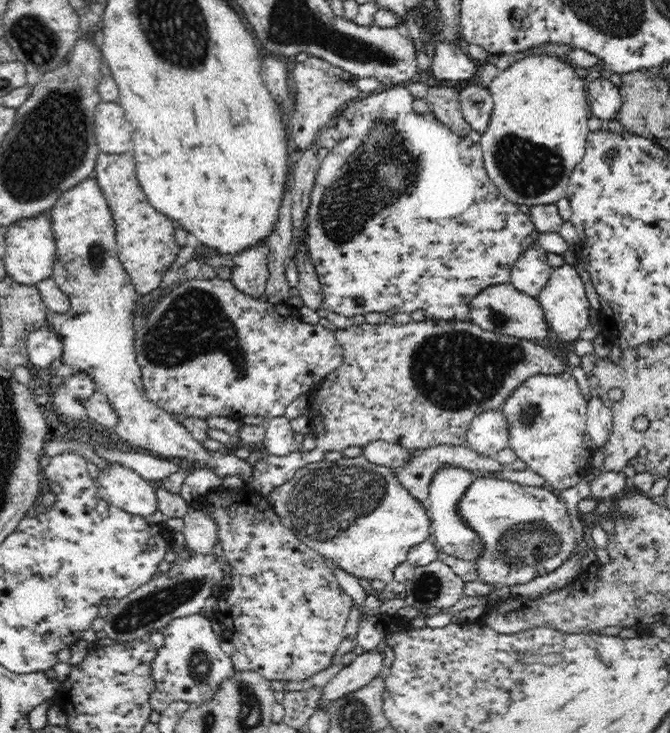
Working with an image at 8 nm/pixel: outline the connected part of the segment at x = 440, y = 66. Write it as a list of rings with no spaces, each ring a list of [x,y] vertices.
[[[438,41],[431,59],[431,74],[441,82],[469,80],[476,75],[477,62],[467,55],[464,45]]]

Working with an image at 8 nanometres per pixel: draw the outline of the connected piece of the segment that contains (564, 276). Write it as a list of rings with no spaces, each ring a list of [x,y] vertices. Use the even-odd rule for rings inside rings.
[[[569,265],[553,268],[546,288],[536,298],[542,307],[548,328],[562,340],[571,344],[579,338],[580,332],[588,324],[590,305],[585,286],[576,269]]]

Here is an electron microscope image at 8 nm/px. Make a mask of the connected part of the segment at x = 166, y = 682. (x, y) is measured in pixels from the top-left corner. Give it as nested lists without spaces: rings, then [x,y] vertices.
[[[200,612],[190,616],[173,618],[164,628],[159,630],[164,637],[164,644],[160,648],[156,648],[156,656],[150,662],[150,675],[154,679],[153,692],[149,695],[152,711],[161,714],[172,702],[186,702],[192,709],[200,708],[204,704],[212,702],[218,694],[218,687],[224,681],[231,679],[231,676],[238,671],[235,670],[231,657],[222,651],[220,643],[223,639],[214,633],[211,622],[211,618]]]

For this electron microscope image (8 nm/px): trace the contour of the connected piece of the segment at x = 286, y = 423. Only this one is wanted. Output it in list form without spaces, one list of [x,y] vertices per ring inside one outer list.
[[[286,415],[267,419],[265,425],[265,437],[261,448],[268,450],[270,455],[290,455],[298,450],[290,421],[292,418]]]

